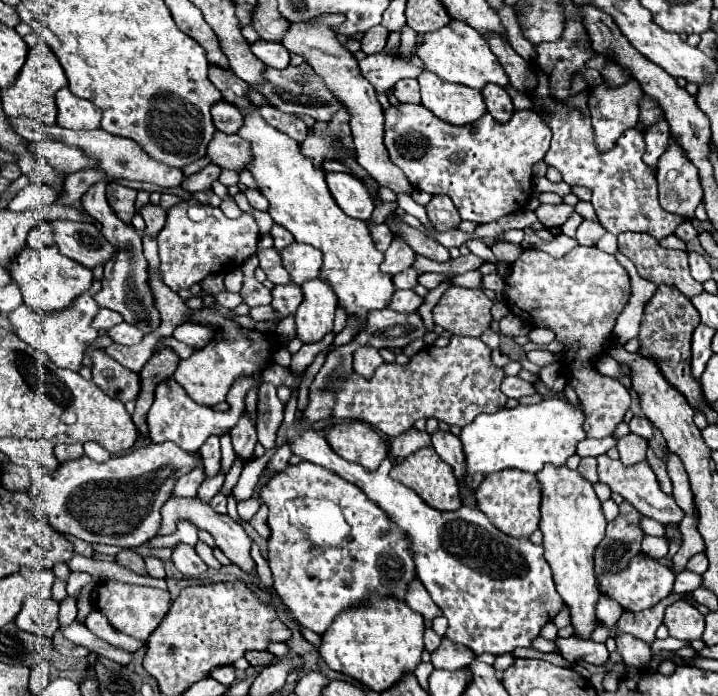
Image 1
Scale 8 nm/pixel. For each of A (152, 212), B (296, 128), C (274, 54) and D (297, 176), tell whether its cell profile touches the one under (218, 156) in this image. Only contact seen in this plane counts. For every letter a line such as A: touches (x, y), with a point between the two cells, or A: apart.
A: apart
B: apart
C: apart
D: touches (250, 148)

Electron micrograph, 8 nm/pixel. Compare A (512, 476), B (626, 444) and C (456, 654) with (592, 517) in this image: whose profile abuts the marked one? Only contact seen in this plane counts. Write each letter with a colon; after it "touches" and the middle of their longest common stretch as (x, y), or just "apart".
A: touches (541, 499)
B: apart
C: apart

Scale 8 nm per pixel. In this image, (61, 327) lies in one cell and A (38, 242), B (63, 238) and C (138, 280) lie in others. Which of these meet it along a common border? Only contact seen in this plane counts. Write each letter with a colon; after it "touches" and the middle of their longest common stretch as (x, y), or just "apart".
A: apart
B: apart
C: touches (94, 301)

